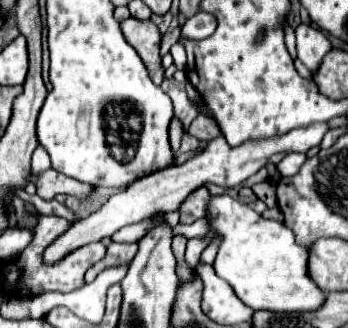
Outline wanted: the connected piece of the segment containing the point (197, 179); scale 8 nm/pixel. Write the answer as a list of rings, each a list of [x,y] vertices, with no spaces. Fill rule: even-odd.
[[[329,123],[307,125],[307,127],[291,129],[291,133],[285,133],[283,137],[269,137],[269,139],[263,139],[263,141],[245,141],[239,147],[229,147],[223,137],[217,137],[217,139],[209,141],[207,147],[199,155],[187,159],[183,165],[167,167],[167,169],[161,169],[159,173],[151,173],[147,177],[135,179],[125,191],[111,195],[109,201],[99,211],[95,211],[89,217],[73,223],[69,227],[69,231],[65,231],[61,237],[57,237],[47,247],[43,257],[45,257],[47,263],[55,263],[81,245],[101,241],[103,237],[111,237],[115,231],[119,231],[125,225],[139,223],[139,221],[153,217],[153,215],[159,215],[159,213],[177,211],[179,205],[187,199],[189,193],[193,193],[195,189],[199,189],[207,183],[215,183],[215,185],[221,185],[221,187],[237,187],[245,179],[255,175],[259,169],[263,169],[265,165],[277,165],[287,153],[307,153],[311,147],[321,145],[321,141],[323,141],[323,137],[329,129],[331,129]]]

